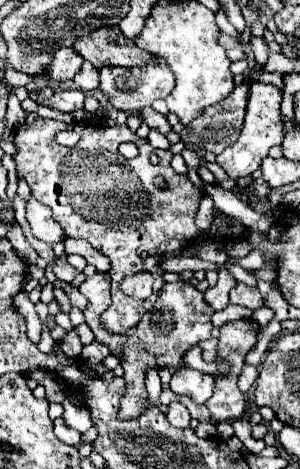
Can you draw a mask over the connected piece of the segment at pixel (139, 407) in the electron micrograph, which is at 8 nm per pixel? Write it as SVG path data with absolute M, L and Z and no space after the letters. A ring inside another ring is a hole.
M95 273L93 277L87 277L83 281L83 285L79 287L79 291L89 299L89 307L83 311L87 317L87 325L91 327L93 335L97 341L107 343L109 349L115 353L117 349L123 349L123 363L121 367L125 369L125 395L121 399L121 411L119 411L119 419L135 419L137 415L143 413L143 401L147 399L147 391L145 391L145 369L147 367L155 367L155 369L163 369L163 367L183 367L183 355L189 347L197 345L203 339L211 337L211 315L215 313L213 307L203 299L203 293L197 291L197 287L193 283L187 281L177 281L177 283L165 283L161 287L161 291L157 293L157 303L155 307L151 307L151 311L147 311L143 315L143 319L127 333L121 335L121 339L117 339L119 335L107 331L103 327L101 321L101 309L93 309L91 305L105 305L105 273Z

